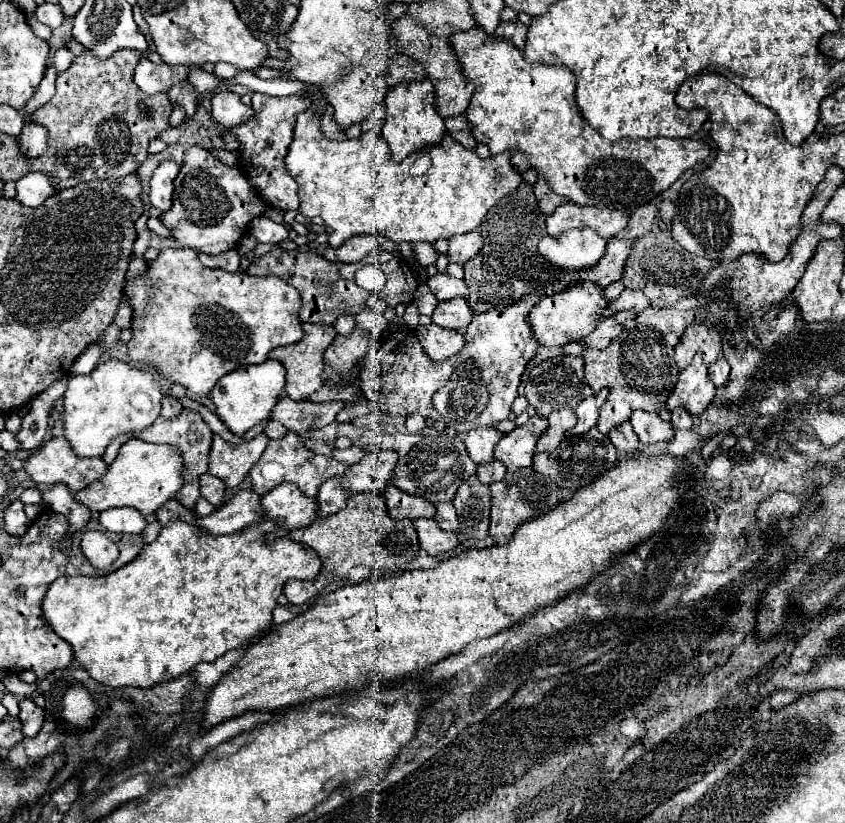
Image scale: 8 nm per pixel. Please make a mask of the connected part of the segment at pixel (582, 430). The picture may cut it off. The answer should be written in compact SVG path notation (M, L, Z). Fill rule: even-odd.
M595 395L587 397L585 401L581 401L579 407L575 409L575 413L577 413L577 419L579 419L579 421L577 421L575 427L568 431L567 436L569 439L571 439L571 435L585 435L591 427L597 425L597 413L599 413L599 409L597 409L597 399L595 399Z

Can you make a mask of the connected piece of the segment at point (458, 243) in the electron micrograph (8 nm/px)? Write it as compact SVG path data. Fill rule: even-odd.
M471 231L465 235L455 235L449 239L447 257L451 263L467 263L469 259L473 259L479 253L481 245L483 245L483 241L477 231Z

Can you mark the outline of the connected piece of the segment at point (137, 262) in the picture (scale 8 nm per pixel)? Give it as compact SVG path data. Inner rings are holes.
M131 255L131 263L129 263L129 271L127 271L127 279L145 273L145 269L147 269L147 261L145 261L145 259L139 259L139 257L135 257L135 255Z

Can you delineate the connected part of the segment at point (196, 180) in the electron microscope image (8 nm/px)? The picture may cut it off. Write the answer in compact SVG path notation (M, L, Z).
M195 145L187 147L183 167L175 179L173 207L159 219L181 247L195 249L197 253L219 255L239 245L249 223L263 215L265 207L265 201L261 201L237 167L223 165L207 149Z

